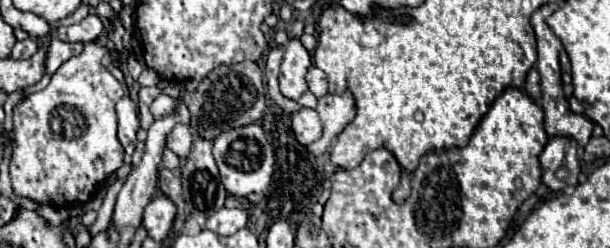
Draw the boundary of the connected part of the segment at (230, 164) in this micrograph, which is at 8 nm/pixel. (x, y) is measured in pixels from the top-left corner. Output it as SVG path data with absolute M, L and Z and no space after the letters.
M246 124L244 128L220 132L220 136L214 140L214 160L220 170L222 184L232 196L248 196L252 192L262 194L270 186L274 170L274 152L260 124Z

